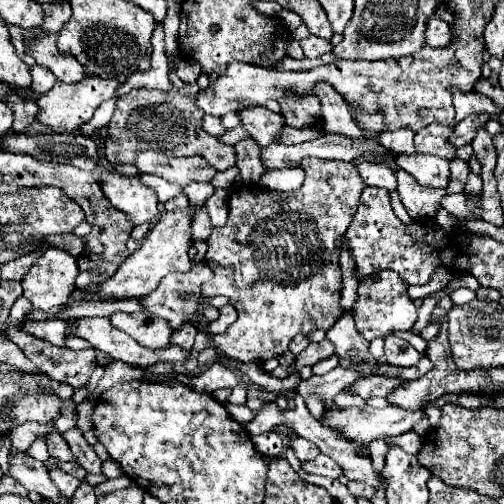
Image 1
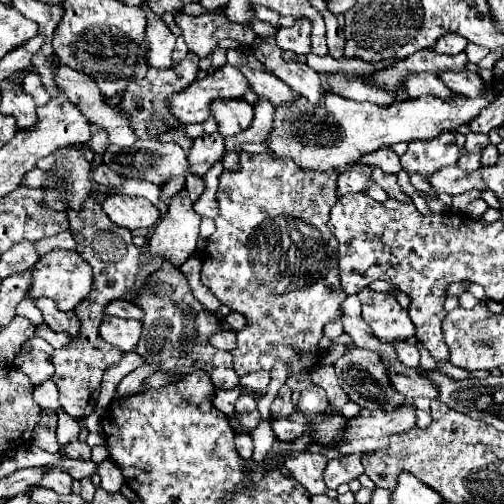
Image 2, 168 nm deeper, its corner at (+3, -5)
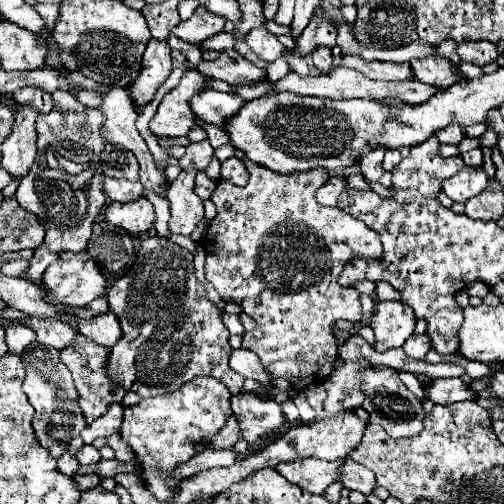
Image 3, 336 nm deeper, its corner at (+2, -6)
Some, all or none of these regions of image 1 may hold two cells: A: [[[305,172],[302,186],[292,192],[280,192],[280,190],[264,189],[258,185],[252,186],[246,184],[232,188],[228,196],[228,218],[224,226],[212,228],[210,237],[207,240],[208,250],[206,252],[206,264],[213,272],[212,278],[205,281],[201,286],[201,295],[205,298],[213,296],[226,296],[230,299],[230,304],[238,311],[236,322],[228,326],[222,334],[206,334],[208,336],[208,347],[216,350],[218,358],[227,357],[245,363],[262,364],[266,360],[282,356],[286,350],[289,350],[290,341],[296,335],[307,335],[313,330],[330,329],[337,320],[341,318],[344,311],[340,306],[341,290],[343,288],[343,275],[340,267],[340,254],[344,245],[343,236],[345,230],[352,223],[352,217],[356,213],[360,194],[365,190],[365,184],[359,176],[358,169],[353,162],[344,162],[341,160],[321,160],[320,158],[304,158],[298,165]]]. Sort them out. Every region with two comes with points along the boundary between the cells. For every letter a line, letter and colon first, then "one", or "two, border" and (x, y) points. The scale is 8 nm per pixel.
A: one

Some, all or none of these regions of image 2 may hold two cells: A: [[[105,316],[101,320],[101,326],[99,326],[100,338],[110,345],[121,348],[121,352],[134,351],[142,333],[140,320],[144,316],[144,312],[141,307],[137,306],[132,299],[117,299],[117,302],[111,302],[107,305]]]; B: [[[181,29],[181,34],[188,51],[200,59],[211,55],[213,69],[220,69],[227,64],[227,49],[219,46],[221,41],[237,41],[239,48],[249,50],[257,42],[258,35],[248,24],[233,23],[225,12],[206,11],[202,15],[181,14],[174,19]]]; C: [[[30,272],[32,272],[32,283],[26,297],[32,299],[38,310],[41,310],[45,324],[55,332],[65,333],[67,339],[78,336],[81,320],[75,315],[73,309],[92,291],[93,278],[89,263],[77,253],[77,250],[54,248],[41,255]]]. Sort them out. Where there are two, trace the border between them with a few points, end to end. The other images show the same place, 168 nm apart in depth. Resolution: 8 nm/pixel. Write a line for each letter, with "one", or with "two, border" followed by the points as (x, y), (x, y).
A: two, border (106, 316), (115, 315), (139, 320)
B: one
C: two, border (34, 301), (37, 298), (45, 297), (49, 298), (61, 310), (72, 310)

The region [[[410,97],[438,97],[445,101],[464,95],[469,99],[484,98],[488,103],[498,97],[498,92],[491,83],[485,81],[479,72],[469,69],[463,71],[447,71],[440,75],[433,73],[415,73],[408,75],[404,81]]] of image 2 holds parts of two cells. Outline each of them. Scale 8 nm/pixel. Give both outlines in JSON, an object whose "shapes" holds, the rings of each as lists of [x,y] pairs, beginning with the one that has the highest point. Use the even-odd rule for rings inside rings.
{"shapes":[[[[469,69],[463,71],[447,71],[438,75],[451,91],[458,95],[464,95],[469,99],[484,98],[488,103],[498,97],[498,92],[491,83],[485,81],[479,72]]],[[[415,73],[408,75],[404,81],[407,93],[410,97],[417,98],[422,96],[438,97],[445,101],[456,99],[458,94],[451,91],[445,82],[433,73]]]]}

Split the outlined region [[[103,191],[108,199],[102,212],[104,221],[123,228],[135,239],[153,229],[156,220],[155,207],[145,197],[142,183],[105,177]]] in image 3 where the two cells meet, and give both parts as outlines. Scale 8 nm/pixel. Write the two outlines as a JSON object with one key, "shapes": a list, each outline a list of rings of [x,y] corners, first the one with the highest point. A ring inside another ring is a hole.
{"shapes":[[[[108,178],[103,180],[103,191],[108,201],[132,202],[141,198],[143,193],[142,183],[130,182],[124,179]]],[[[144,194],[132,202],[108,201],[102,214],[104,221],[123,228],[130,237],[136,239],[153,229],[156,220],[154,208]]]]}

